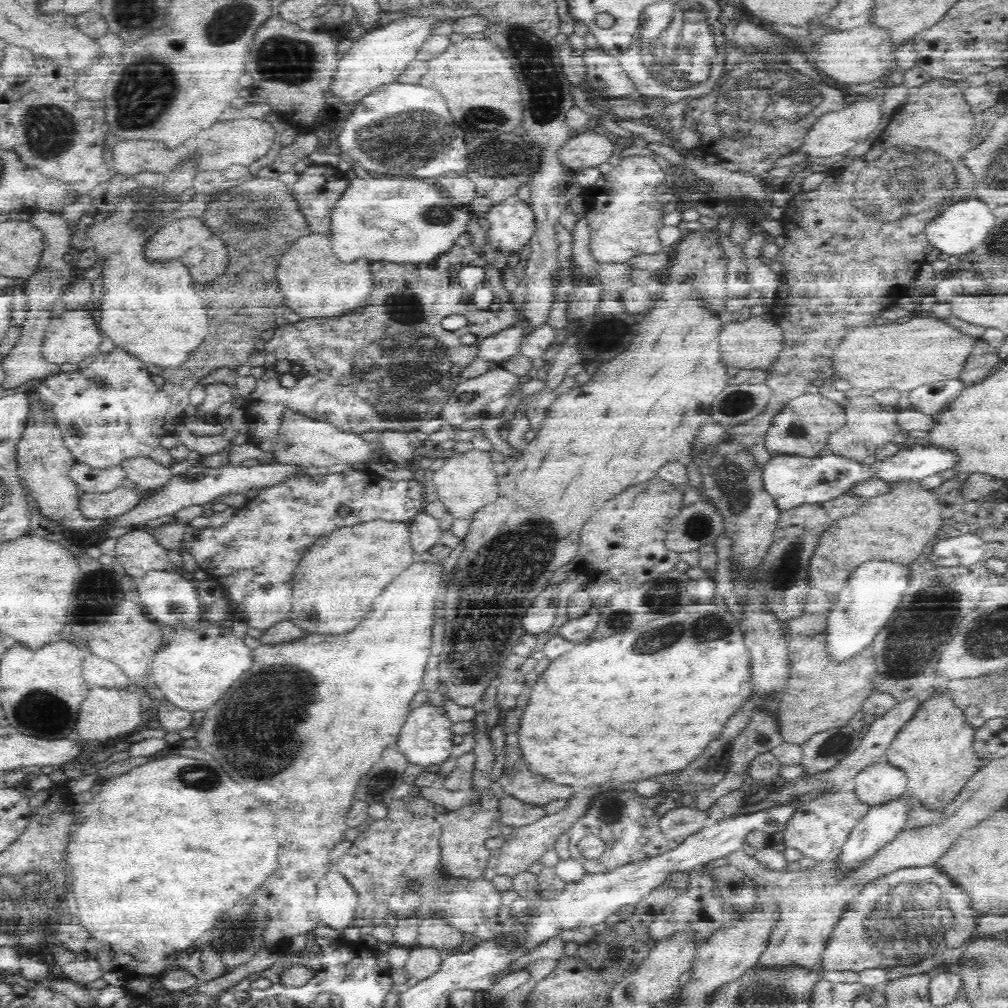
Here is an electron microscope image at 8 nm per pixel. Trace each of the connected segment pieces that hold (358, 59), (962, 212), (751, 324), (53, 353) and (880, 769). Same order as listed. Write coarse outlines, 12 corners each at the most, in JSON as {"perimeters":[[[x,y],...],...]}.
{"perimeters":[[[404,18],[354,42],[329,92],[357,104],[404,72],[436,18]],[[978,200],[952,209],[925,228],[940,252],[964,255],[996,227],[991,208]],[[751,315],[720,334],[728,366],[765,372],[785,348],[782,327]],[[65,311],[45,326],[41,357],[78,363],[102,342],[95,313]],[[892,761],[865,766],[855,791],[869,805],[906,792],[908,773]]]}

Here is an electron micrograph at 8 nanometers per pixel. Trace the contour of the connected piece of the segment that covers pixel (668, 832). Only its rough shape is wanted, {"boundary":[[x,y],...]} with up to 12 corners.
{"boundary":[[692,806],[669,810],[658,829],[675,847],[710,823]]}

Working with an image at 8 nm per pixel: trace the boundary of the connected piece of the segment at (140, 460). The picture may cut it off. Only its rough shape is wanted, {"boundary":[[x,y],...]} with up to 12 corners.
{"boundary":[[149,456],[121,462],[127,478],[152,490],[172,476]]}

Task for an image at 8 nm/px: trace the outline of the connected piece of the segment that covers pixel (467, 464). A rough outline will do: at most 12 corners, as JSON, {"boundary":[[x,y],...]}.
{"boundary":[[490,451],[443,459],[431,480],[454,518],[498,496]]}

